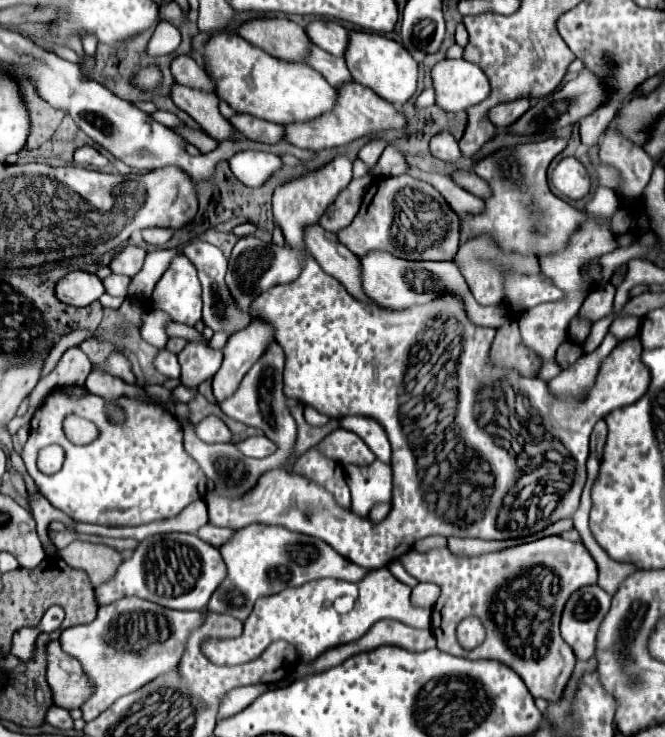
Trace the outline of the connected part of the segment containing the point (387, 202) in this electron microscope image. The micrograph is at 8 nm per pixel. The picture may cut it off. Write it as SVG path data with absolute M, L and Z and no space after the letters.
M407 174L395 178L381 178L369 190L353 222L337 232L337 238L357 256L367 254L369 250L387 250L391 254L397 254L399 258L409 260L453 260L459 248L459 216L451 212L441 194L435 192L435 188L427 182L419 182Z

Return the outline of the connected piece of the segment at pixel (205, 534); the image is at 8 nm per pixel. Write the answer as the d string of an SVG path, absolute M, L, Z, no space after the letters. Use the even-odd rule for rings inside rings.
M205 524L205 526L199 528L197 536L199 536L203 542L219 548L223 542L227 542L227 540L233 536L233 530L229 530L229 528L219 528L219 526L213 526L213 524Z

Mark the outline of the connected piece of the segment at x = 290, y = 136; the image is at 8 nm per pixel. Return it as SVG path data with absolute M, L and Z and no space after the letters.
M345 82L341 86L337 86L337 102L333 106L333 110L329 110L327 114L321 114L317 118L311 118L307 122L293 122L293 124L285 124L285 138L283 142L295 146L295 148L303 148L303 150L323 150L325 146L343 146L349 144L365 134L371 132L381 132L381 130L399 130L405 128L405 118L399 110L395 110L393 104L381 100L373 90L357 84L357 82Z

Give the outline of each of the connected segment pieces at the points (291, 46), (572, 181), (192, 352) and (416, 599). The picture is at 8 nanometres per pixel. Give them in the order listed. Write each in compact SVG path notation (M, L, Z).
M255 18L241 24L237 34L267 54L287 62L303 62L311 44L305 30L289 18Z
M563 158L553 170L553 186L571 200L579 200L591 190L591 176L577 158Z
M189 342L177 356L181 364L179 380L187 388L197 388L203 380L213 378L223 360L221 350L209 350L203 342Z
M417 584L411 592L411 604L419 608L433 608L441 590L437 584Z

